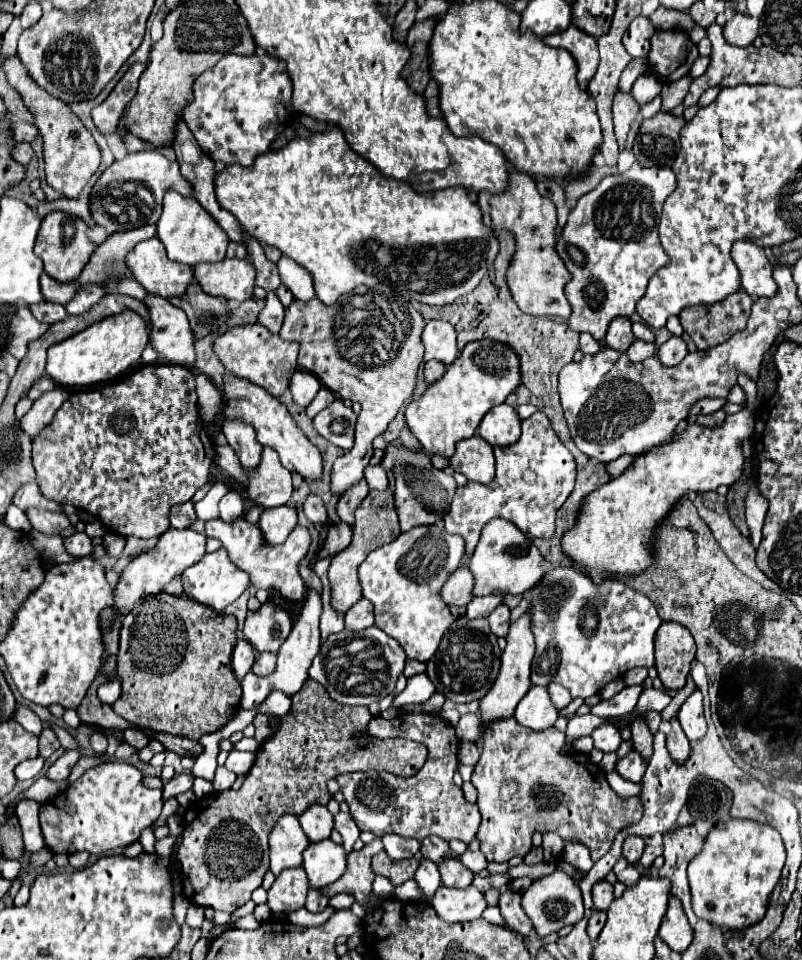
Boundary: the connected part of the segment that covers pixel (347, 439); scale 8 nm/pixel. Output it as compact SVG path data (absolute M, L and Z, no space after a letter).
M335 400L331 406L321 410L313 418L313 426L331 444L335 444L343 450L351 450L355 420L357 420L355 412L349 406L345 406L341 400Z

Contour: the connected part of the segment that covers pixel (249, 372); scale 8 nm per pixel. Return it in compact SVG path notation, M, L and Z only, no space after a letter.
M261 324L237 326L225 332L215 342L215 354L221 358L227 372L265 388L275 398L279 398L289 388L289 380L297 370L297 352L299 346L295 346L293 342L283 342L279 334L271 334Z

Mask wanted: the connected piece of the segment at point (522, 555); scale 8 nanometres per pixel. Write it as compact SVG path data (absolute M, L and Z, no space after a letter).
M491 520L483 526L479 544L467 562L475 576L475 596L505 596L505 594L523 594L531 590L543 578L543 556L529 536L523 536L515 524L507 520Z

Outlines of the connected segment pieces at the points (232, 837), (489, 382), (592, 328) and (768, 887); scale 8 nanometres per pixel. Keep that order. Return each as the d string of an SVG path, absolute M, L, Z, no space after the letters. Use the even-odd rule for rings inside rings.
M311 678L295 696L291 696L291 700L293 700L291 712L279 718L279 730L259 746L255 764L247 772L243 786L239 790L213 792L211 796L199 798L187 806L187 812L183 816L183 826L185 826L183 838L177 846L177 860L181 862L183 870L183 892L191 904L223 912L235 912L235 908L249 902L251 892L261 886L263 874L269 870L269 846L267 846L269 832L283 814L299 816L313 804L325 806L331 798L327 790L329 778L357 770L377 770L377 772L385 770L395 776L409 778L417 774L425 764L427 748L407 738L391 738L391 740L367 738L367 744L361 746L361 740L355 736L359 736L371 720L367 708L347 708L343 704L335 704L335 700L327 696L325 688ZM261 804L267 804L271 808L265 820L257 816L257 808Z
M473 340L461 350L443 378L433 382L419 400L413 400L407 406L407 426L427 454L441 454L451 458L455 454L455 444L463 438L475 436L481 418L493 406L503 404L505 398L519 388L519 384L519 356L509 344L497 340Z
M633 164L623 174L605 176L597 188L579 198L577 206L569 212L567 224L557 238L557 254L565 262L571 272L571 280L565 284L565 296L571 302L573 314L569 318L571 328L577 332L591 332L595 340L603 340L609 328L609 322L617 316L629 318L635 312L637 300L643 298L643 292L651 280L651 276L669 262L659 236L657 224L661 216L661 208L665 198L675 190L675 174L669 166L651 166L645 168L641 164Z
M731 818L713 826L703 850L689 862L693 912L723 928L743 930L765 916L769 896L781 878L785 846L779 832L767 824Z

